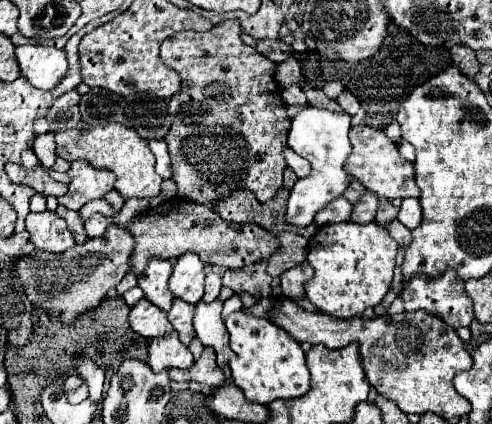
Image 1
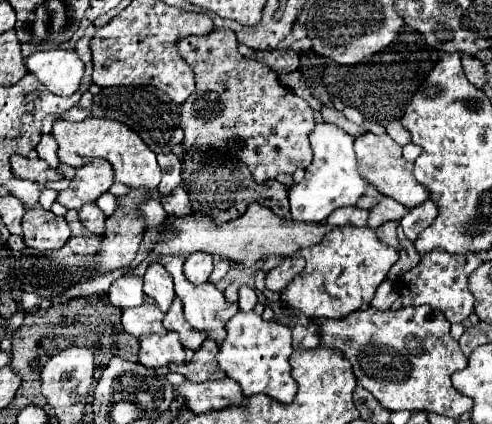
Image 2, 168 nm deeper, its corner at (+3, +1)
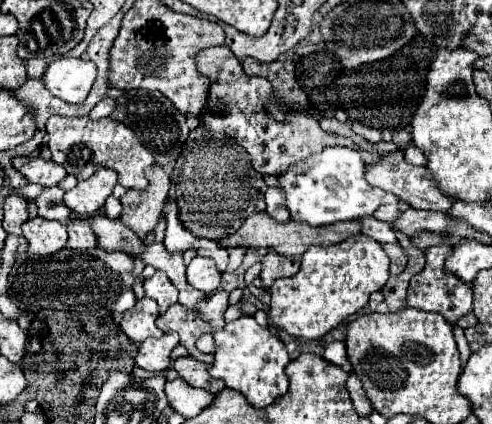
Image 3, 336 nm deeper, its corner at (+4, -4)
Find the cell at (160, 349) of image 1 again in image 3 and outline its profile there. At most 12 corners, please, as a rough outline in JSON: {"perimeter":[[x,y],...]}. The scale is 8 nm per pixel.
{"perimeter":[[177,334],[147,338],[135,364],[149,372],[171,366]]}

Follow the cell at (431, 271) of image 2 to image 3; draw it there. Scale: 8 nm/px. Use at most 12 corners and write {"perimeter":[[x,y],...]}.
{"perimeter":[[453,246],[425,252],[405,306],[451,326],[473,310],[471,288],[445,270]]}

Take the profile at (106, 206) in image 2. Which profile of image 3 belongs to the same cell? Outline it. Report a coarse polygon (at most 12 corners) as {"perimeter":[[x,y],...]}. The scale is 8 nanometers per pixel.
{"perimeter":[[109,196],[103,214],[107,218],[119,218],[121,202]]}

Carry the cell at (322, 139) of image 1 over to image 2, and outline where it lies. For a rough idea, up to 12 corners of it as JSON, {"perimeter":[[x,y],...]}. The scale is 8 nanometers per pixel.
{"perimeter":[[336,125],[310,133],[314,161],[288,191],[296,221],[354,207],[368,181],[354,139]]}

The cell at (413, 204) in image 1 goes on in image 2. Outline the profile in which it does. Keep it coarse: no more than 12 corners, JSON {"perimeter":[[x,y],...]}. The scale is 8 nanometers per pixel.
{"perimeter":[[426,201],[400,221],[410,241],[432,225],[438,207]]}

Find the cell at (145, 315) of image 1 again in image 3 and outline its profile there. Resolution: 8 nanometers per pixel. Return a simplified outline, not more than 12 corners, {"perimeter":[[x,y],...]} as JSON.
{"perimeter":[[137,300],[119,326],[129,340],[141,344],[163,336],[155,326],[157,302]]}

